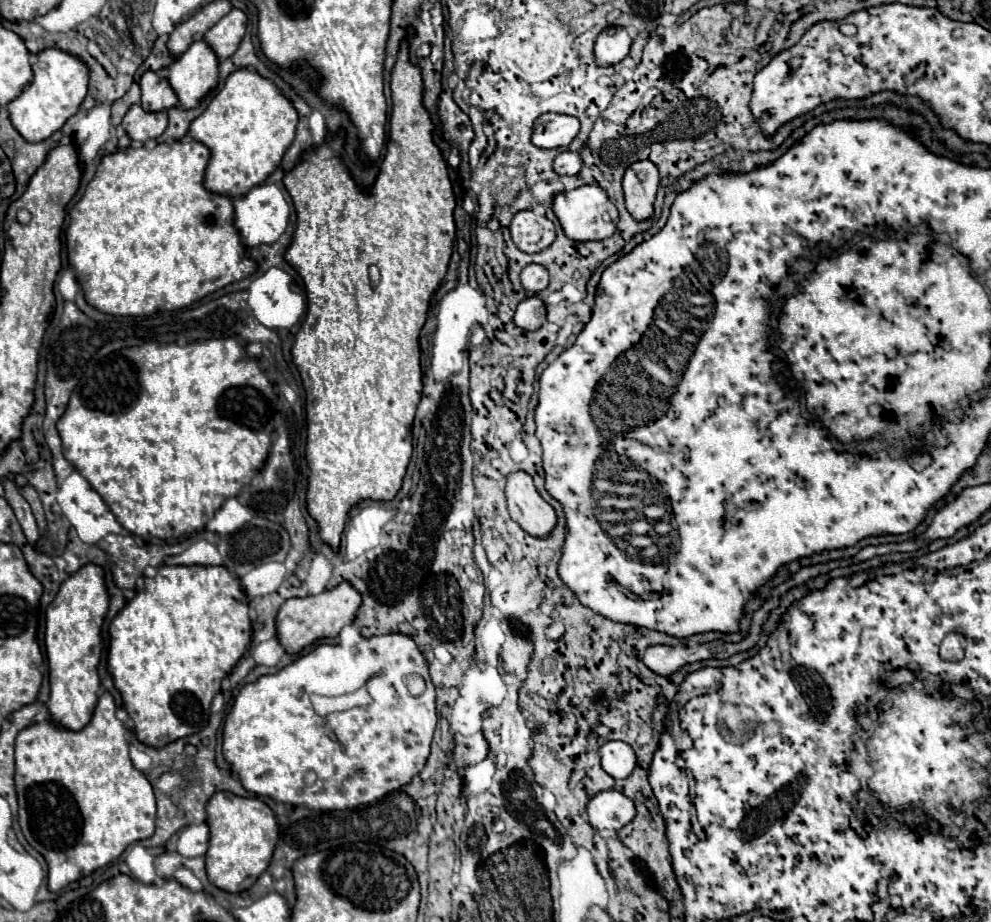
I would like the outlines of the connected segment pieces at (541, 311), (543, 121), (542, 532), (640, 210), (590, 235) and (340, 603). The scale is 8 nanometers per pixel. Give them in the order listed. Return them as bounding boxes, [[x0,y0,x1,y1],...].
[[515,294,547,330],[531,114,579,148],[505,472,557,538],[623,160,659,220],[553,184,619,242],[275,582,361,654]]

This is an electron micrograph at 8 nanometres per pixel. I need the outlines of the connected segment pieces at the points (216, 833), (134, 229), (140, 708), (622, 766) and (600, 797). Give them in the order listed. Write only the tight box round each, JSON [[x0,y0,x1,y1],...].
[[207,792,279,892],[65,140,257,316],[109,566,253,748],[599,742,637,780],[587,790,637,830]]

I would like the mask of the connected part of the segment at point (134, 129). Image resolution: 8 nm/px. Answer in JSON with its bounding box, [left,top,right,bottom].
[121,104,169,142]

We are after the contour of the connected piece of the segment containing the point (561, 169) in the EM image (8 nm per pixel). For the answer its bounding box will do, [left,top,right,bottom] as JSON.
[553,150,583,174]

